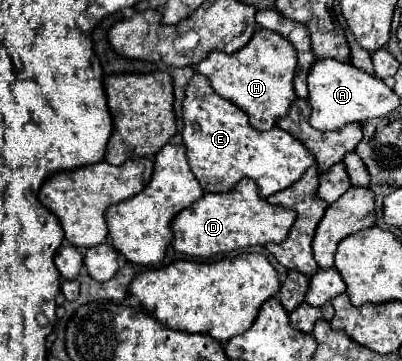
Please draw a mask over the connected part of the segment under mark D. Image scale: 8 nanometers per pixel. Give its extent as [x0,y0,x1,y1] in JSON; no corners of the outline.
[171,179,295,259]

